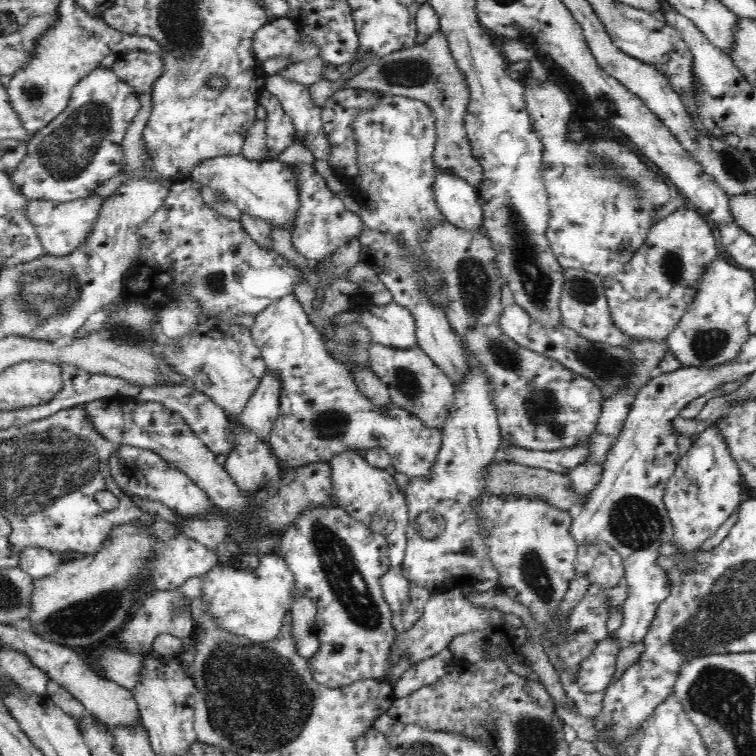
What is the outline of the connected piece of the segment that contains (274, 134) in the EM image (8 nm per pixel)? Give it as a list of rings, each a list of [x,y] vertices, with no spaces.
[[[266,90],[259,98],[259,104],[267,112],[265,118],[266,145],[269,157],[264,160],[276,160],[275,156],[284,152],[288,146],[292,146],[297,139],[295,135],[294,123],[284,112],[279,98],[270,94]]]

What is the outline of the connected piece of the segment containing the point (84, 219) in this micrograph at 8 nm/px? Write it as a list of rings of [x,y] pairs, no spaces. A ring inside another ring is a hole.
[[[94,193],[86,198],[71,200],[61,203],[53,200],[31,200],[26,206],[26,213],[30,223],[34,225],[34,230],[38,238],[42,241],[45,254],[49,256],[66,256],[74,252],[92,232],[94,222],[100,214],[102,204],[106,202],[104,197]]]

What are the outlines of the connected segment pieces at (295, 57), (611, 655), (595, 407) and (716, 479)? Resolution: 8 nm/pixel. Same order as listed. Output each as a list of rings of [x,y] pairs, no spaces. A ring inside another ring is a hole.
[[[277,17],[262,26],[254,35],[253,50],[258,63],[271,59],[286,59],[291,64],[312,61],[319,55],[319,48],[305,42],[296,23],[288,17]]]
[[[612,636],[602,640],[586,660],[582,660],[577,674],[577,683],[582,692],[600,692],[612,682],[615,671],[616,657],[622,648],[616,647]]]
[[[497,323],[468,330],[464,334],[464,341],[478,357],[486,377],[492,383],[490,395],[496,407],[503,444],[533,451],[554,452],[562,448],[574,448],[591,437],[597,427],[603,401],[602,391],[594,381],[575,373],[557,360],[516,344],[502,332]]]
[[[714,422],[699,434],[697,441],[677,461],[676,470],[666,484],[663,502],[674,527],[672,543],[677,554],[700,552],[700,546],[739,509],[742,503],[740,478],[738,465]]]

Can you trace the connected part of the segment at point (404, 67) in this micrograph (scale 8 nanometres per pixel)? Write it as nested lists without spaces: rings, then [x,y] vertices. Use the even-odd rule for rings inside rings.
[[[434,32],[426,44],[416,44],[412,48],[396,51],[389,56],[370,63],[356,76],[352,76],[346,87],[379,91],[385,95],[398,95],[425,102],[435,113],[437,139],[433,162],[435,167],[448,171],[478,189],[483,180],[483,168],[471,153],[470,141],[465,129],[465,114],[469,103],[470,89],[466,76],[459,71],[452,57],[447,37],[442,32]]]

